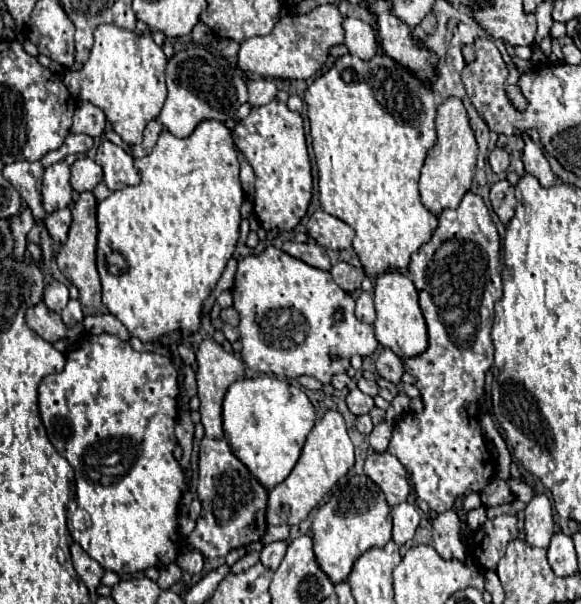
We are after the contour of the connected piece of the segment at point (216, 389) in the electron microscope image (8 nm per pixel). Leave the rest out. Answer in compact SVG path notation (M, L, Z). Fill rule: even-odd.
M212 339L202 341L202 345L196 351L196 361L198 361L198 397L200 397L200 415L202 415L202 425L206 429L208 439L222 439L224 437L224 427L222 427L222 399L228 391L228 387L244 377L244 363L236 359L232 353L224 351L218 343Z

